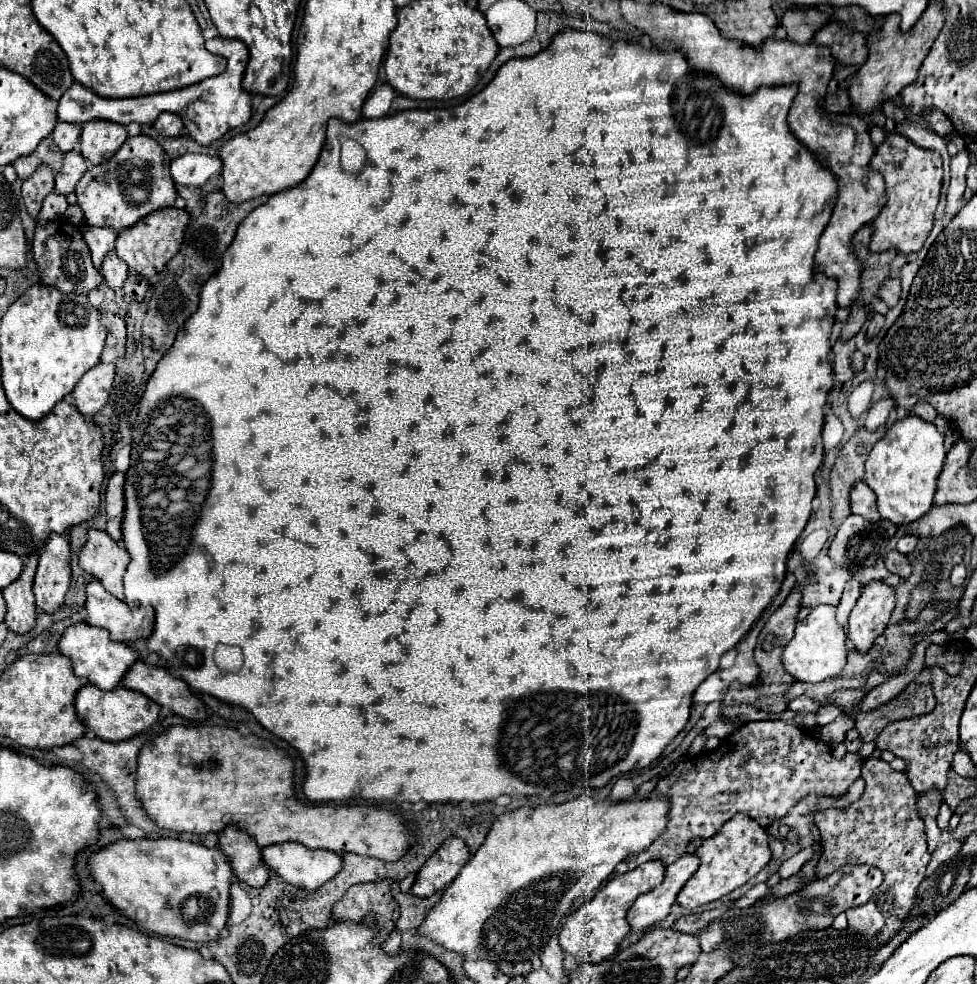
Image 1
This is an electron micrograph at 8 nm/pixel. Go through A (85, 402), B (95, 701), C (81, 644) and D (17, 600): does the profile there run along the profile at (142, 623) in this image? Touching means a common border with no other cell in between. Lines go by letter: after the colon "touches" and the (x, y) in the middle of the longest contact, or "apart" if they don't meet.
A: apart
B: apart
C: touches (107, 631)
D: apart

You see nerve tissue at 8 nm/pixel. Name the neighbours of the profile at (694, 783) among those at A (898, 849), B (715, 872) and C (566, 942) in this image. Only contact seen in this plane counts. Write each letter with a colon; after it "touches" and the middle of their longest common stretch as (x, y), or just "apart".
A: touches (860, 767)
B: touches (733, 815)
C: touches (648, 861)

